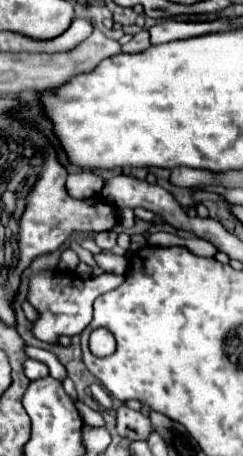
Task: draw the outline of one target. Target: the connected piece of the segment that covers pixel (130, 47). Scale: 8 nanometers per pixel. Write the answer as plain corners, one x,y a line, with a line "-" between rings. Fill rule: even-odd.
141,29
127,45
123,45
123,51
125,53
139,53
139,51
145,51
149,47
149,33
145,29

